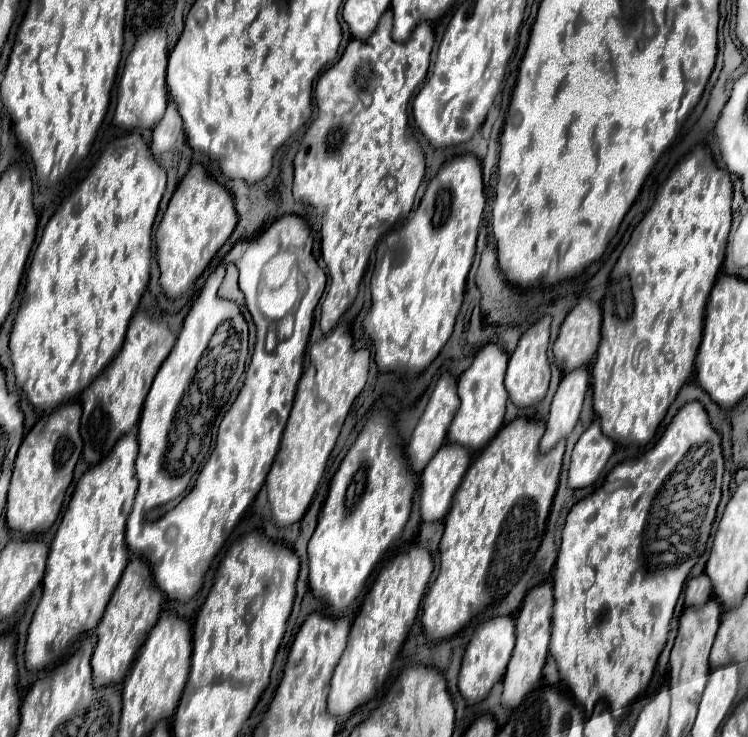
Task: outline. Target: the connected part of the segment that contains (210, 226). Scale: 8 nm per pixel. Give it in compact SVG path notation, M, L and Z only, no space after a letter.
M191 165L191 169L177 185L177 191L173 193L169 207L155 233L163 293L171 299L181 297L203 273L203 269L209 265L221 245L229 239L235 225L237 211L231 193L223 189L211 175L207 175L201 165Z

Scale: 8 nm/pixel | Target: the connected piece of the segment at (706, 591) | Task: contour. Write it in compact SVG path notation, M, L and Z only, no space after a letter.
M703 573L699 577L693 577L687 581L687 587L685 587L685 605L691 607L691 605L703 605L711 599L713 591L711 591L711 581L709 577Z

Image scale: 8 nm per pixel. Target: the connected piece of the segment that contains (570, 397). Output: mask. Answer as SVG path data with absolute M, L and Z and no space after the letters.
M587 365L565 373L553 397L553 403L551 403L547 431L539 443L539 449L543 453L547 453L559 439L565 439L573 431L579 419L587 389L589 389L589 367Z

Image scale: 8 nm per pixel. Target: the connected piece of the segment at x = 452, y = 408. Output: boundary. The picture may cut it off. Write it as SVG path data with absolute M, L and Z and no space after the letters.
M443 373L431 393L431 399L427 403L427 409L425 413L421 415L413 435L411 435L411 441L407 445L407 455L409 455L409 461L411 461L411 467L417 475L421 475L423 467L427 465L427 459L431 459L431 455L435 455L435 451L443 445L445 441L445 435L447 435L447 429L455 417L459 409L459 397L457 397L457 379L451 375L451 373Z

